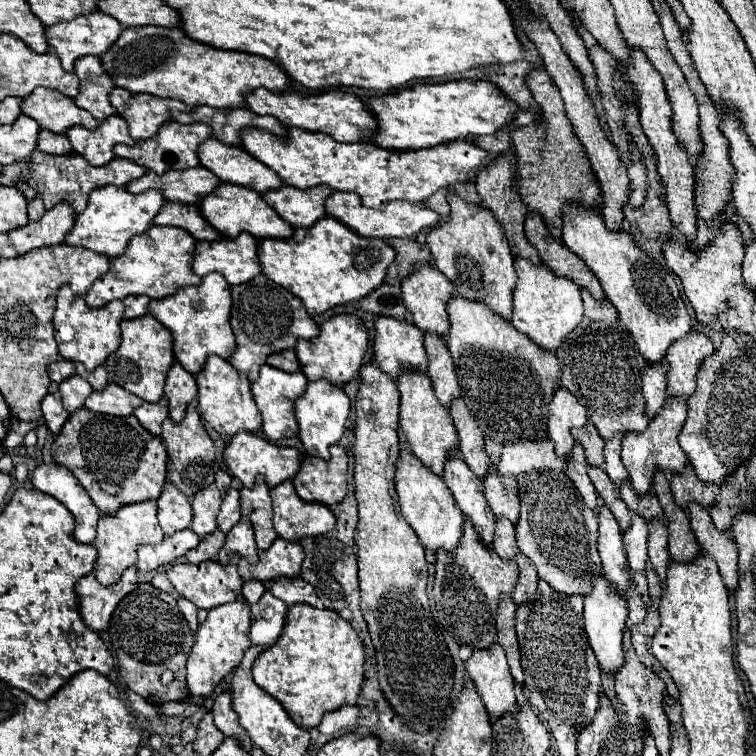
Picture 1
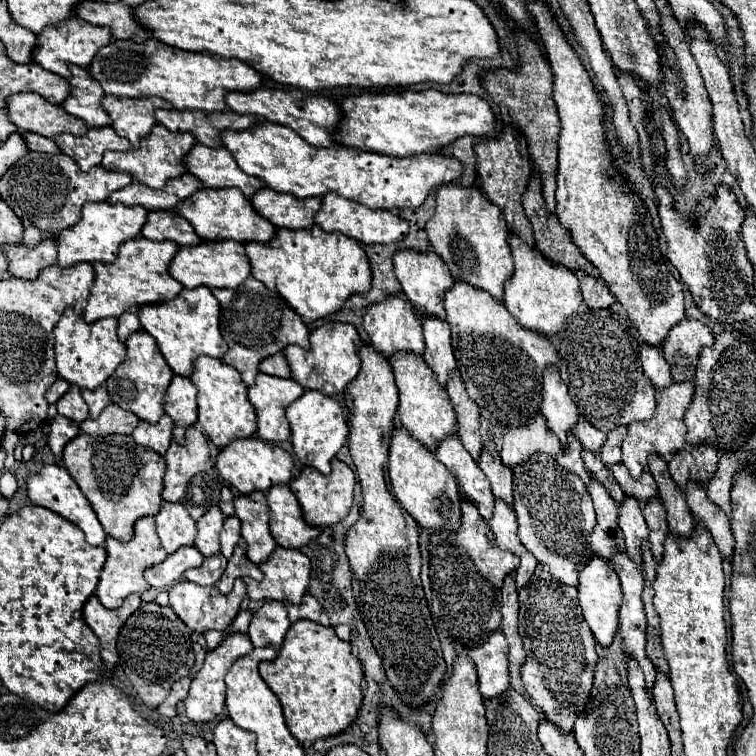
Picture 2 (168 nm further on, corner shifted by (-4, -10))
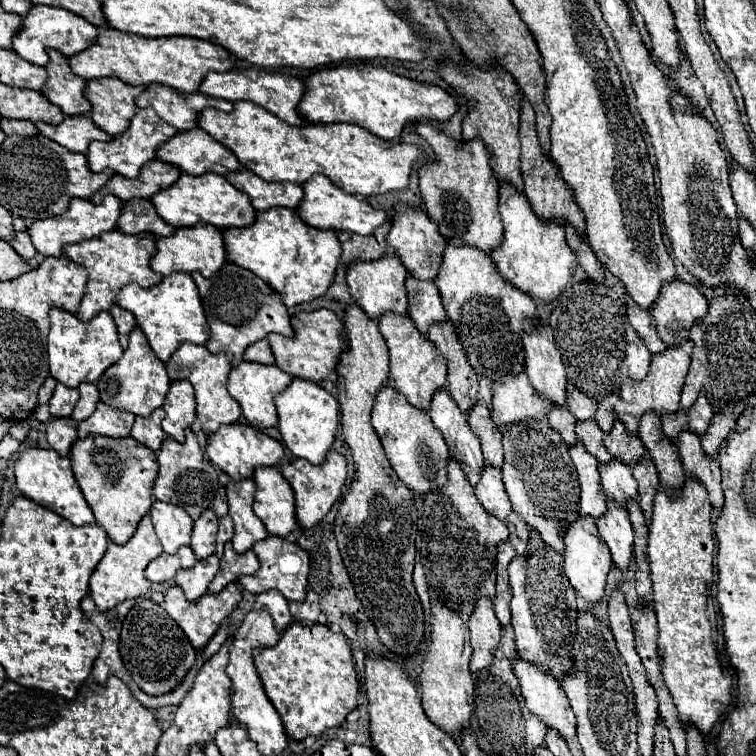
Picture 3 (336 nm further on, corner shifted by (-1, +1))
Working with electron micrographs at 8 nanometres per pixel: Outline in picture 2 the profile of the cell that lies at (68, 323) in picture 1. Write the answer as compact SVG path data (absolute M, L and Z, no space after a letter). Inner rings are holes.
M66 309L60 321L54 325L54 337L56 337L54 347L56 347L56 365L60 379L66 379L68 383L90 391L102 385L126 357L126 347L120 343L116 327L118 321L114 317L86 323L82 317L74 315L72 309Z

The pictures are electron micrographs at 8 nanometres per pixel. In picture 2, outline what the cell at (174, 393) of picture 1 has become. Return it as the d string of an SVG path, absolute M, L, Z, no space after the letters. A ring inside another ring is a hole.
M174 377L166 397L164 397L164 409L172 417L172 437L178 445L184 443L184 431L196 423L198 407L196 407L196 387L188 381L188 377Z

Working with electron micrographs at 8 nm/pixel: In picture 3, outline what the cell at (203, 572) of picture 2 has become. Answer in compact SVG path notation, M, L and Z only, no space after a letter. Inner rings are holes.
M213 554L207 560L197 560L197 564L189 570L179 570L173 582L185 590L185 596L189 600L197 600L207 592L217 570L219 570L219 558L217 554Z

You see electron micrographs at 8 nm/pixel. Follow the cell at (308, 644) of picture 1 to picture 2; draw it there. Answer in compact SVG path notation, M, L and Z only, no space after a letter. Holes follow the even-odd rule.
M300 619L292 623L278 651L278 657L274 661L260 663L260 675L280 699L286 727L302 745L314 743L318 739L326 739L330 735L344 731L356 719L356 713L362 703L362 687L360 687L362 685L362 665L352 655L352 645L348 641L338 639L332 627L322 627L314 621Z

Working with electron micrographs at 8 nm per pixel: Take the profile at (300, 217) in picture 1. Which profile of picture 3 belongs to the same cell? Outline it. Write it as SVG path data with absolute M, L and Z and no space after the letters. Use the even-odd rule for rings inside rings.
M237 170L227 174L227 180L241 192L251 198L251 204L257 212L269 210L273 206L297 208L303 200L303 188L293 182L265 182L261 176L251 170Z

